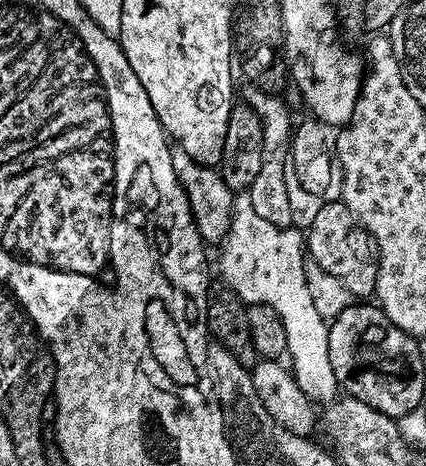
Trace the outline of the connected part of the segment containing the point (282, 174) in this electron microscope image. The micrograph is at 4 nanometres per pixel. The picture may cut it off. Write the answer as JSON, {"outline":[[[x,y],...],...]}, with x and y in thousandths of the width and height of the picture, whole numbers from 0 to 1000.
{"outline":[[[589,182],[580,195],[577,227],[594,232],[603,251],[617,264],[617,343],[613,371],[594,388],[585,406],[585,442],[599,451],[603,466],[657,483],[683,474],[683,410],[674,403],[674,371],[678,380],[678,335],[688,288],[688,262],[674,230],[655,204],[634,204],[629,195],[610,195],[606,185]]]}

